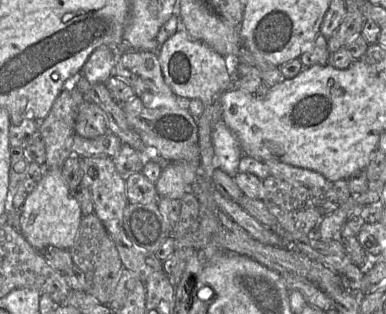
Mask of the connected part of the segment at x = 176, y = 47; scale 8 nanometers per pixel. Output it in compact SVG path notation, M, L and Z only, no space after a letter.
M179 29L159 47L158 57L164 79L177 97L199 99L205 106L209 106L232 87L226 58L193 39L184 29Z

